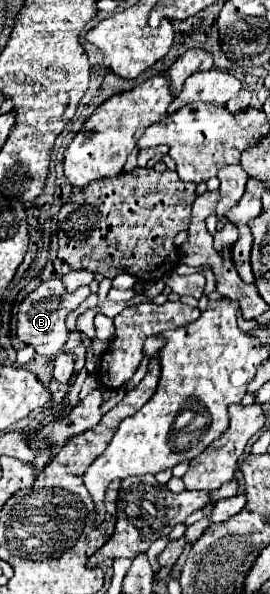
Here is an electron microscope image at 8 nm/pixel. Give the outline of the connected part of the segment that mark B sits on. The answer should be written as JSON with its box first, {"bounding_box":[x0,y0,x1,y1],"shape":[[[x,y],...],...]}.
{"bounding_box":[17,279,89,355],"shape":[[[49,279],[45,283],[41,283],[19,307],[19,319],[17,319],[17,337],[25,343],[25,345],[31,345],[39,355],[57,355],[67,337],[69,337],[69,331],[65,327],[65,319],[67,315],[77,309],[87,297],[89,297],[89,287],[81,287],[79,291],[75,293],[69,293],[65,287],[63,287],[63,281],[61,279]]]}

